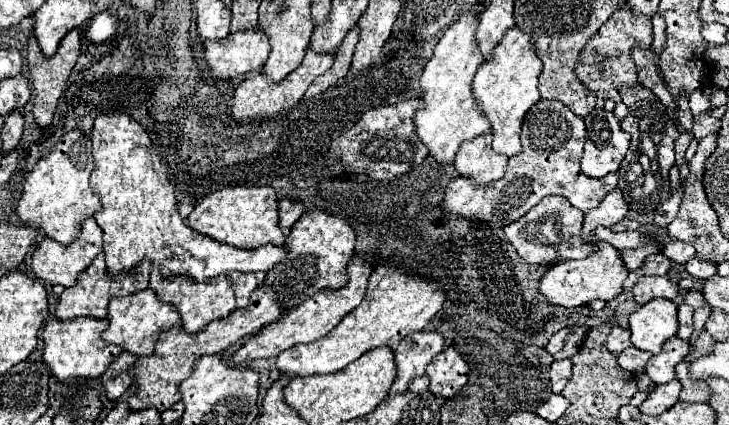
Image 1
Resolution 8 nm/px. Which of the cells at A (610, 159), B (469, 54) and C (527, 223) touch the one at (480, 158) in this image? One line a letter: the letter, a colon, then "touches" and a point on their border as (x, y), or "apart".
A: apart
B: touches (465, 140)
C: apart

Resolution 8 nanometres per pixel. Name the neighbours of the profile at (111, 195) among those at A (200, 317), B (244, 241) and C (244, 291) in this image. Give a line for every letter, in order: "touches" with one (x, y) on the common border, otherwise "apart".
A: touches (185, 274)
B: touches (227, 243)
C: touches (243, 272)

